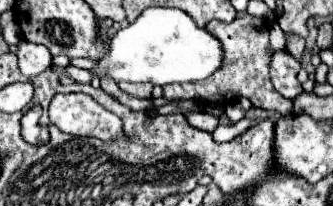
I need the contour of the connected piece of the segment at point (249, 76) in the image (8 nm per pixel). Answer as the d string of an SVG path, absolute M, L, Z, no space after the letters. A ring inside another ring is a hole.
M240 16L230 24L224 24L220 20L210 20L206 24L206 30L222 42L224 48L224 60L222 66L206 80L202 82L188 82L188 84L172 84L164 86L164 98L166 100L178 100L178 98L190 98L202 104L228 104L238 96L248 98L254 106L274 112L286 112L290 108L290 100L282 98L274 86L270 84L268 76L268 64L270 64L270 46L268 46L268 24L264 20L258 20L254 16Z

